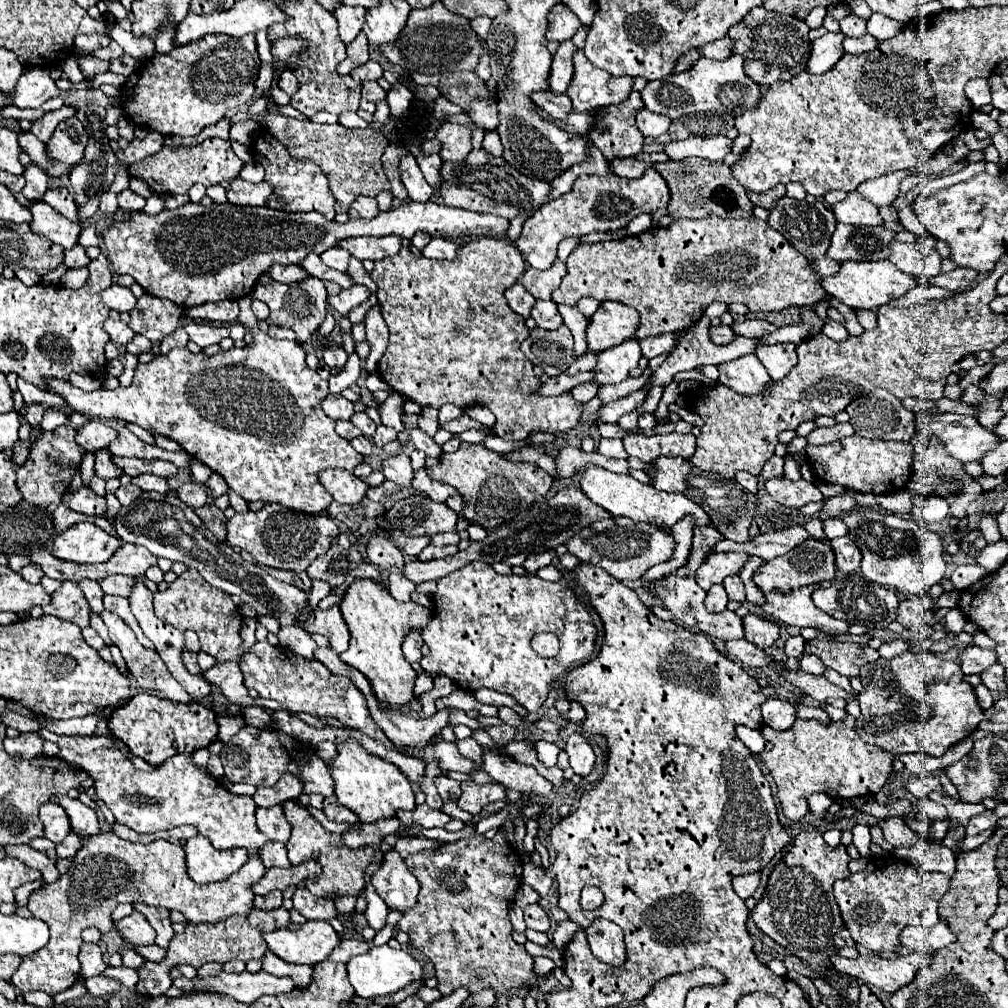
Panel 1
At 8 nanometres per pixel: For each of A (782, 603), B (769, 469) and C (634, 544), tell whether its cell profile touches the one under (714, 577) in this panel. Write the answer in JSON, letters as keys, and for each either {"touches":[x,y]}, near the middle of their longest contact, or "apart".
{"A":"apart","B":"apart","C":"apart"}

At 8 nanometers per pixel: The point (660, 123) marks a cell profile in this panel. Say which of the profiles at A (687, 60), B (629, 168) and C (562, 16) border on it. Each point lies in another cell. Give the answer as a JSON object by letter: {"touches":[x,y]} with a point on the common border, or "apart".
{"A":"apart","B":"apart","C":"apart"}

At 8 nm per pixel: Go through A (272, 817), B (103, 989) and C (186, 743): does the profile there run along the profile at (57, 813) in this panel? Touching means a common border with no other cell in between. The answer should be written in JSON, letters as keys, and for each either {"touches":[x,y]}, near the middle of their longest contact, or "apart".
{"A":"apart","B":"apart","C":"apart"}

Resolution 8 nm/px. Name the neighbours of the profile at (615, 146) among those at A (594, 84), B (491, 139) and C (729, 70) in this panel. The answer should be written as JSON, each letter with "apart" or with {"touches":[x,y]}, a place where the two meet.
{"A":{"touches":[614,104]},"B":"apart","C":{"touches":[641,99]}}

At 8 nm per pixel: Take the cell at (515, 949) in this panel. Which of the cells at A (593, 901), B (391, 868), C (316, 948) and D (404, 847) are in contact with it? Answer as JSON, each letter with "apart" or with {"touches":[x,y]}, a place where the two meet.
{"A":"apart","B":{"touches":[415,879]},"C":"apart","D":{"touches":[423,849]}}

